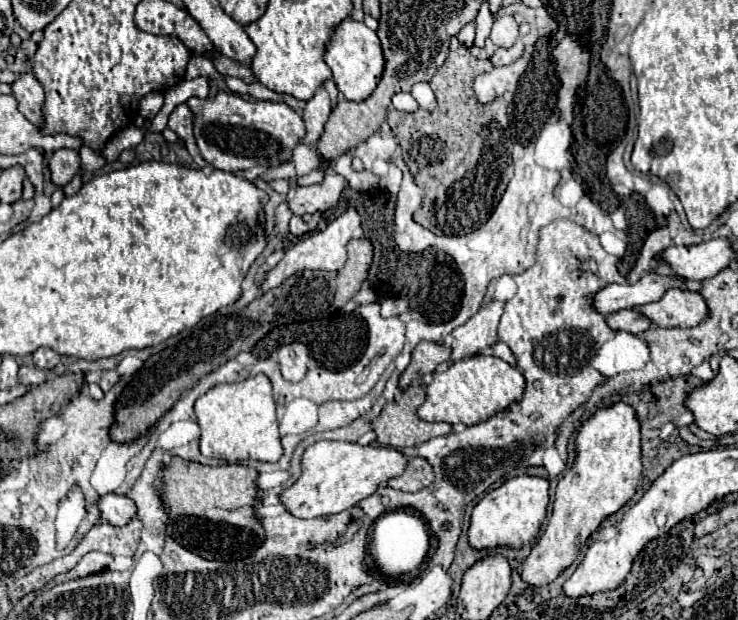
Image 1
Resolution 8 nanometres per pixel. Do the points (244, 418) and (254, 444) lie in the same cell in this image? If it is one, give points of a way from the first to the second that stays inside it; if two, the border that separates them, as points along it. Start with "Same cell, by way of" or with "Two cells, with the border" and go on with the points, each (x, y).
Same cell, by way of (246, 431)

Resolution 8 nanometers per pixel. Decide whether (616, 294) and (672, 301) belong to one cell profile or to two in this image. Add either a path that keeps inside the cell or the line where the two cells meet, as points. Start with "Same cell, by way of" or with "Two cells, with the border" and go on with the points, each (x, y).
Two cells, with the border (633, 309), (634, 307), (645, 305), (646, 303), (653, 303), (654, 301), (659, 301), (664, 296), (666, 289), (680, 288), (683, 290), (687, 290)

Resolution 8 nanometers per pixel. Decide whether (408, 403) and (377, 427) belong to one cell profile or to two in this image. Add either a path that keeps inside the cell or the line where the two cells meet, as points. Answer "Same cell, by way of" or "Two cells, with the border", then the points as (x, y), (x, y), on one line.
Same cell, by way of (395, 420)

